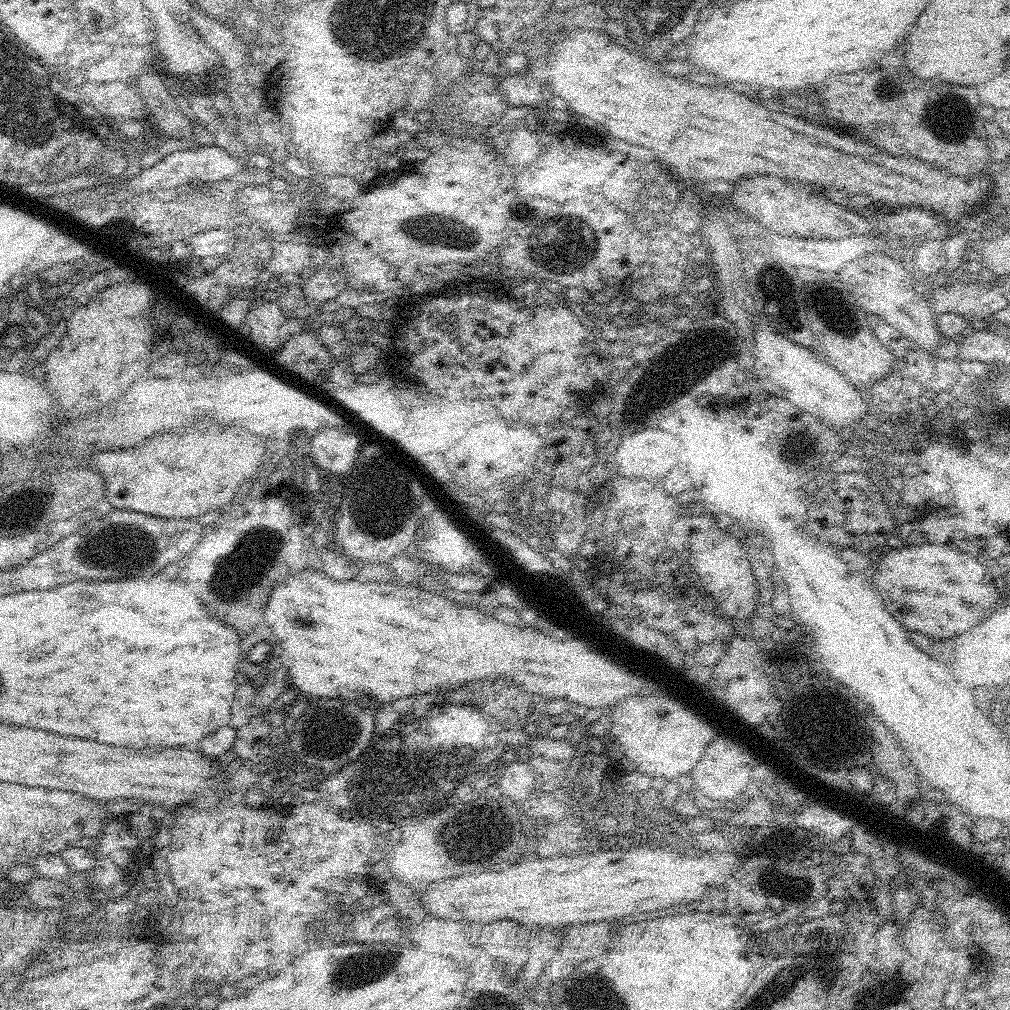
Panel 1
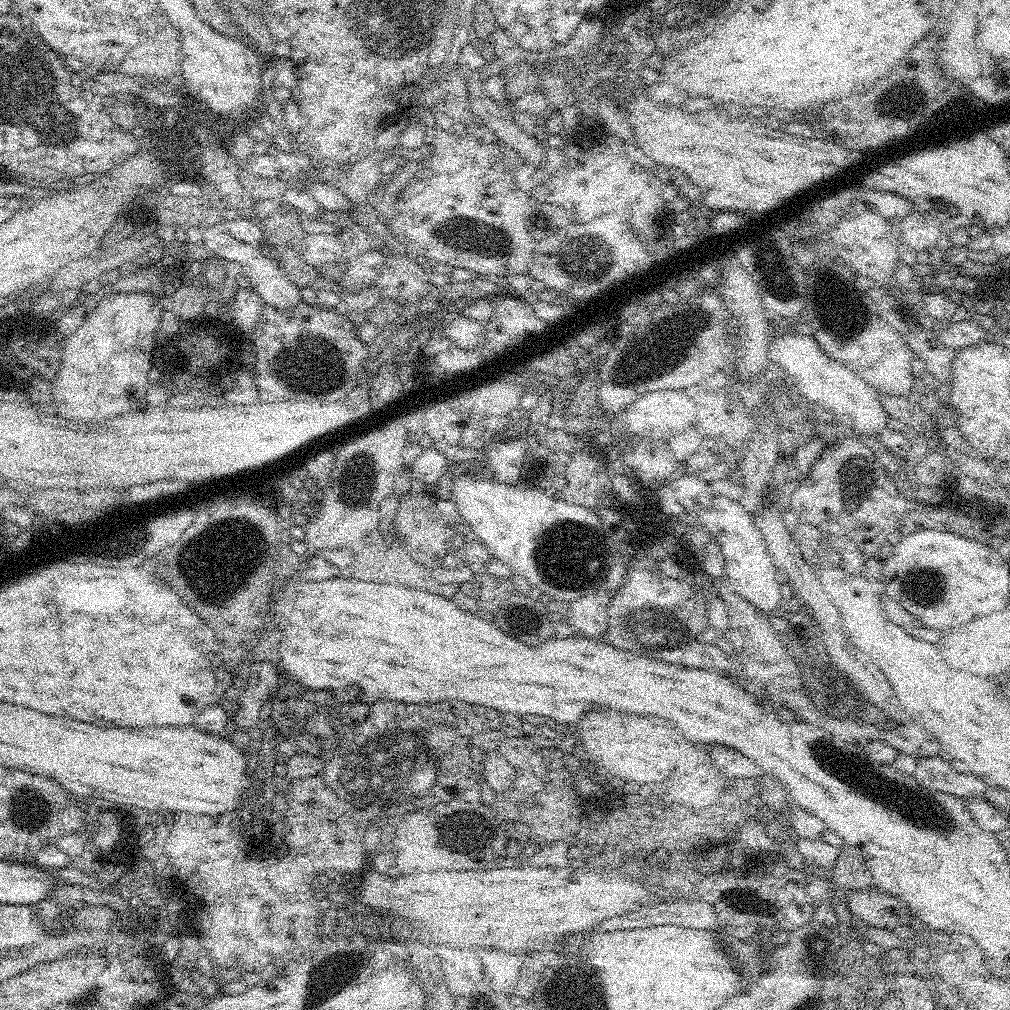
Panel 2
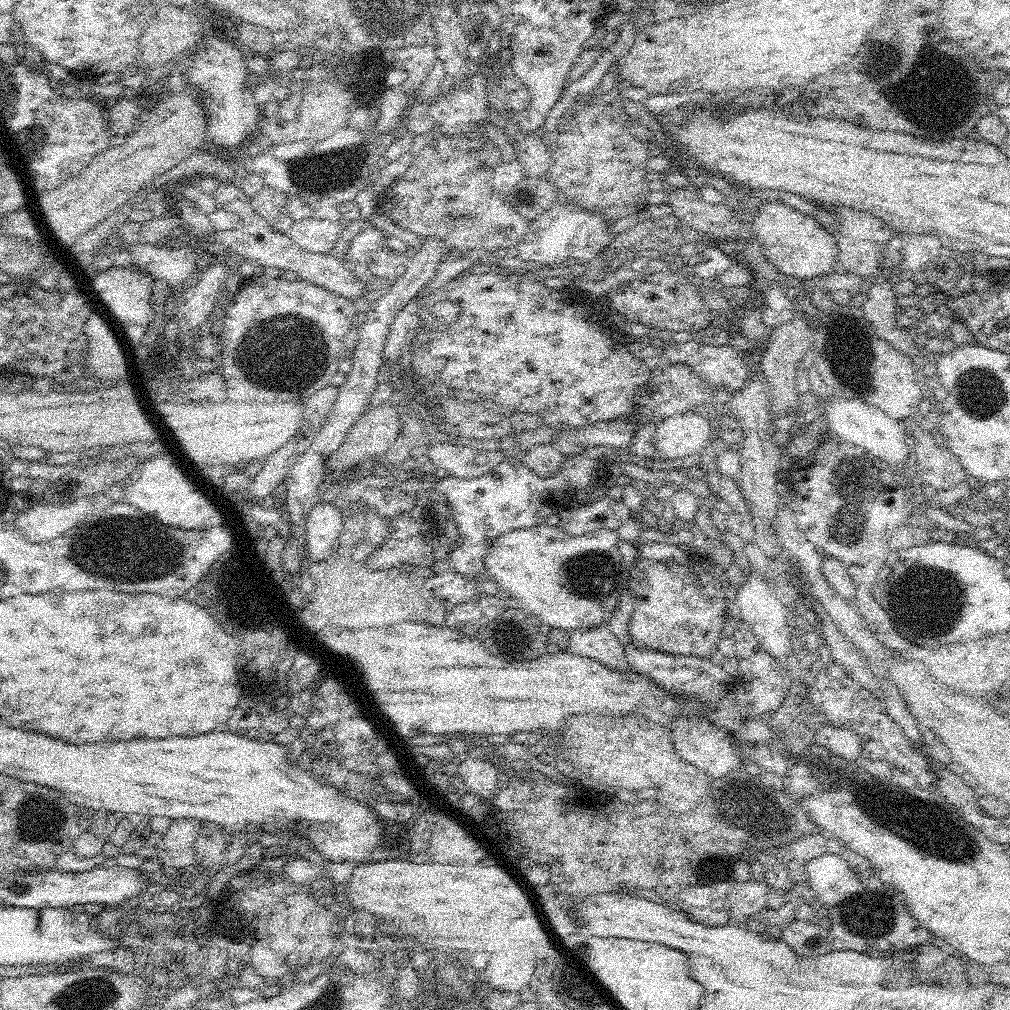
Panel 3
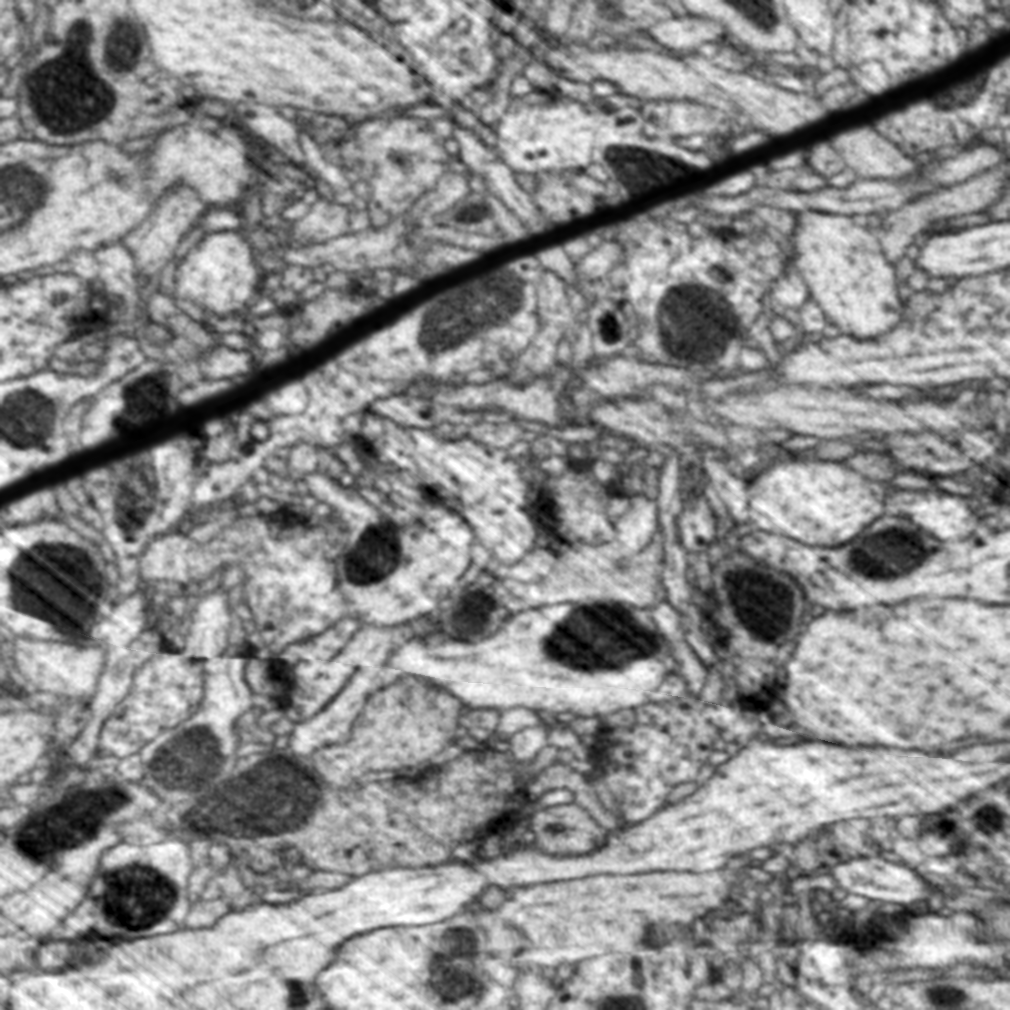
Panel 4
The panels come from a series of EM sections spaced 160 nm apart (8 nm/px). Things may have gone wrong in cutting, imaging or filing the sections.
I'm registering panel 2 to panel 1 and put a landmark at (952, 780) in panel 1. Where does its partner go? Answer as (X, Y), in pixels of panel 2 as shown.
(965, 752)

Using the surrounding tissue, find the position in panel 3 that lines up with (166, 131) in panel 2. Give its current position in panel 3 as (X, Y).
(145, 129)

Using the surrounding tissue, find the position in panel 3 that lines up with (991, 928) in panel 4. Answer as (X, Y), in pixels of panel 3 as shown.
(36, 924)

